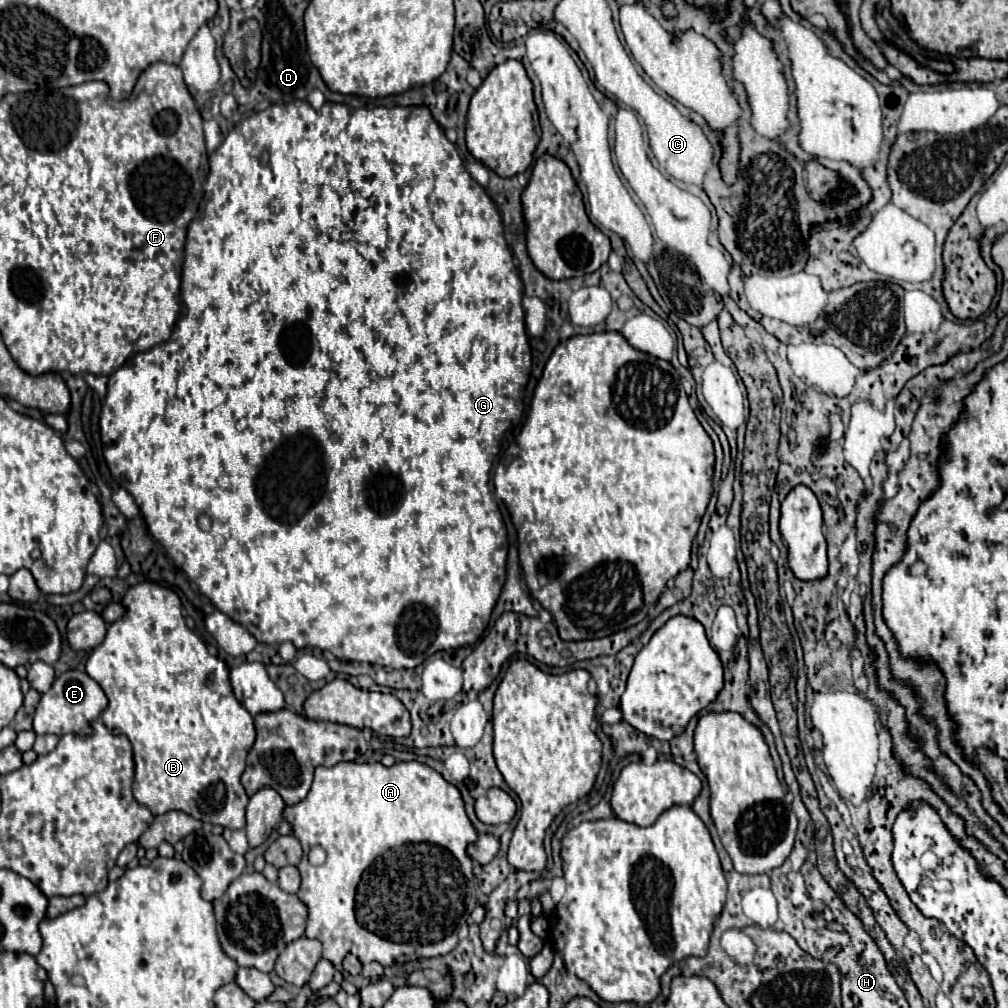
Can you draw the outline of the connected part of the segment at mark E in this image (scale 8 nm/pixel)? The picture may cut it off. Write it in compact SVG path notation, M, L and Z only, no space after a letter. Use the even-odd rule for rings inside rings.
M68 670L54 680L48 692L42 694L36 706L36 714L34 714L34 732L36 734L58 734L58 736L64 736L68 732L90 734L92 732L90 722L100 718L106 704L108 704L106 694L86 672Z

